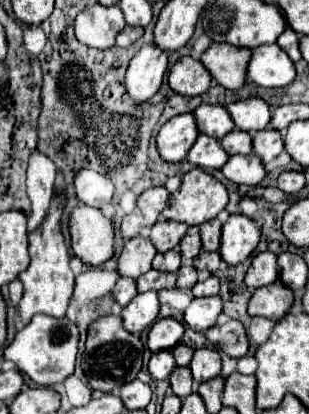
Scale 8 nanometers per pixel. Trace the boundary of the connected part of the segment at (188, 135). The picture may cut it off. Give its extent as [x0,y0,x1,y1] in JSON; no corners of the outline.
[157,113,197,163]

